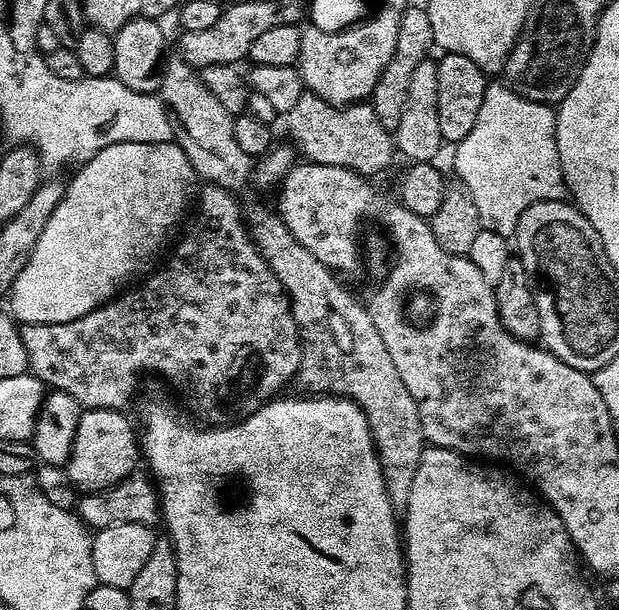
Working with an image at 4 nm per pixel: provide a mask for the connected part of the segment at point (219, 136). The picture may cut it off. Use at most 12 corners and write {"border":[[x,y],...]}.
{"border":[[169,61],[158,96],[201,183],[240,192],[254,159],[197,67]]}

